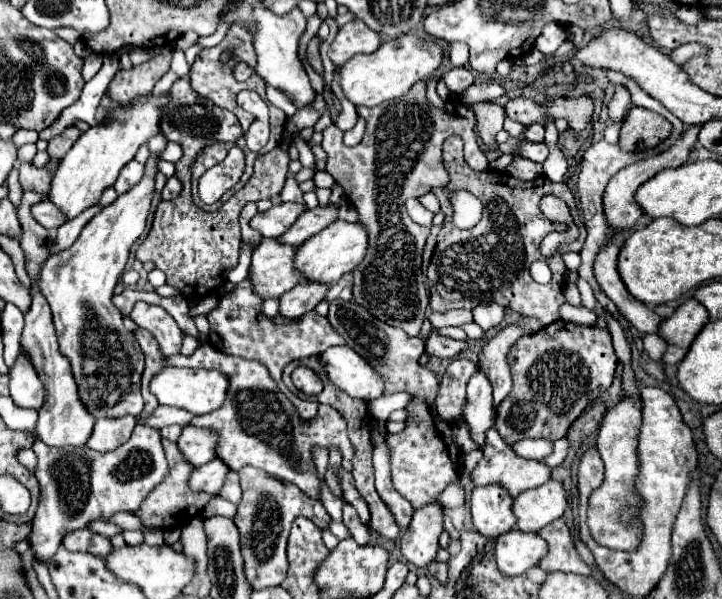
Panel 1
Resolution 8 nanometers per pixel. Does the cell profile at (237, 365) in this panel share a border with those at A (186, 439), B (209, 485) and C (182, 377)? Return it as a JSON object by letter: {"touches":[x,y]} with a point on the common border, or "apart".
{"A":{"touches":[210,431]},"B":{"touches":[224,461]},"C":{"touches":[207,368]}}

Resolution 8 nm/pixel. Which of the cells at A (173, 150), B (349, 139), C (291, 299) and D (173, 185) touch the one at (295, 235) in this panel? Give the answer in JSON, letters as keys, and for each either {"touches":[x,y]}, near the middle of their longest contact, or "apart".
{"A":"apart","B":"apart","C":"apart","D":"apart"}

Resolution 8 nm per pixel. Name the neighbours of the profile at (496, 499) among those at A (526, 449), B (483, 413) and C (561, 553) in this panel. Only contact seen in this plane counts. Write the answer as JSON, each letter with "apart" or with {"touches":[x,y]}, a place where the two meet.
{"A":"apart","B":"apart","C":"apart"}

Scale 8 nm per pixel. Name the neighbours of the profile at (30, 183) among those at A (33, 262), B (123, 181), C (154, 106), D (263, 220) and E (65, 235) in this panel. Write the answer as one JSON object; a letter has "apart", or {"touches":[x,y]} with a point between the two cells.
{"A":{"touches":[35,192]},"B":"apart","C":{"touches":[51,181]},"D":"apart","E":"apart"}

